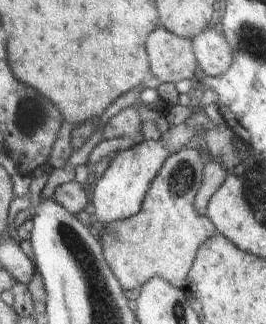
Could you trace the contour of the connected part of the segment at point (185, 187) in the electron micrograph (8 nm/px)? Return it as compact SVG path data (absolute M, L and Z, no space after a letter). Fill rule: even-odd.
M199 142L173 153L162 163L160 173L156 175L150 189L147 191L141 211L131 218L111 222L102 229L101 241L106 259L116 278L125 289L142 287L151 278L161 278L175 287L183 289L187 283L188 274L195 265L196 253L201 245L218 234L216 226L205 215L196 210L195 199L204 185L205 164L208 155Z

